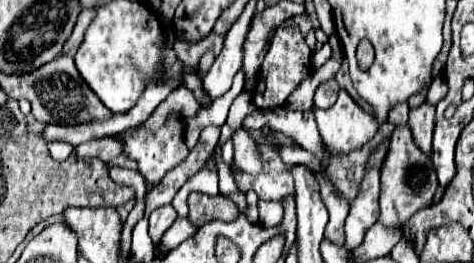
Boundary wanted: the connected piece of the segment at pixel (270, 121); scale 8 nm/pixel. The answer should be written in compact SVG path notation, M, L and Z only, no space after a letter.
M277 107L264 110L262 114L261 110L255 109L242 123L245 130L257 130L263 126L287 134L297 144L301 144L301 148L313 152L315 156L321 156L321 136L313 120L313 108L307 111L293 111Z

